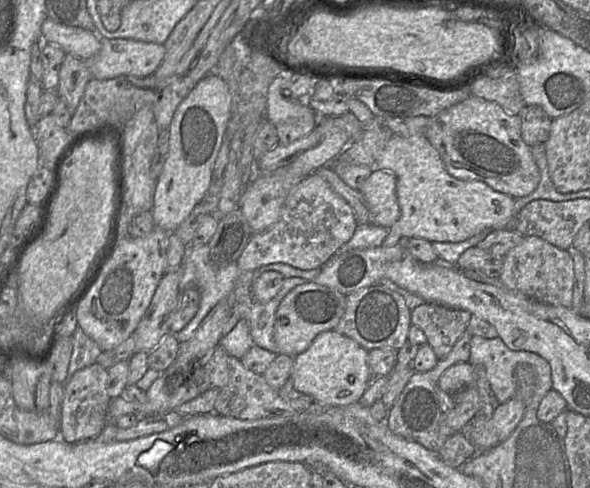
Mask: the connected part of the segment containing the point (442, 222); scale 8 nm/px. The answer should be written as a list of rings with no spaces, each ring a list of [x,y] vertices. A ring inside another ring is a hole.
[[[392,135],[373,169],[390,170],[397,176],[399,219],[388,228],[382,245],[397,246],[402,237],[424,238],[430,242],[464,241],[485,229],[508,228],[516,213],[515,199],[486,183],[451,176],[437,149],[423,135]]]

